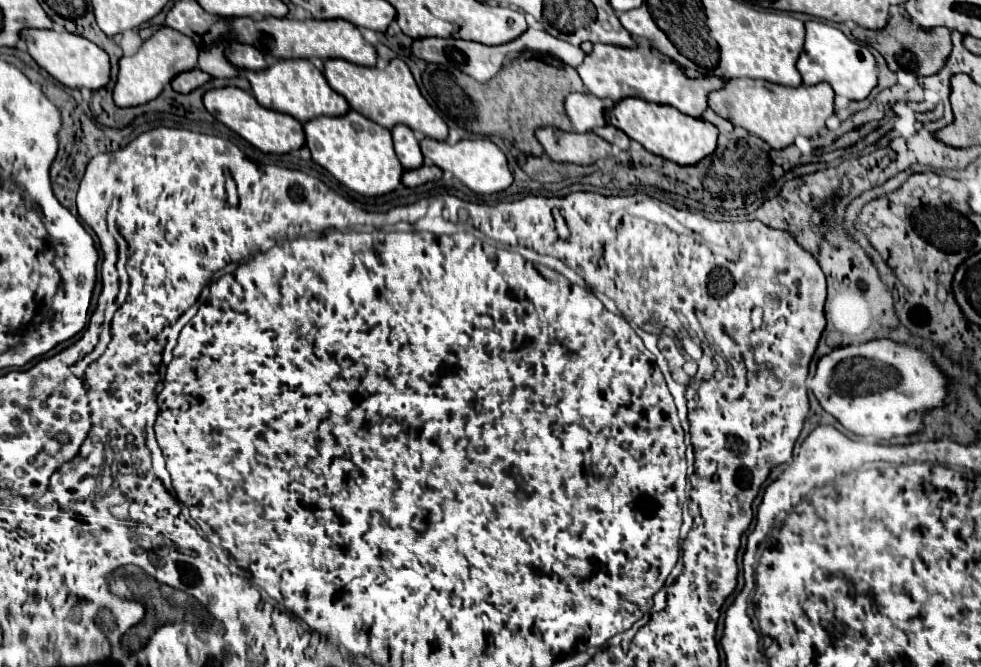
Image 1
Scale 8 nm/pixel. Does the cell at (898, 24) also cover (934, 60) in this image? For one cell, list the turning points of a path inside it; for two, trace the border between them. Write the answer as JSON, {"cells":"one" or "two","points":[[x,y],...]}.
{"cells":"one","points":[[911,47]]}

